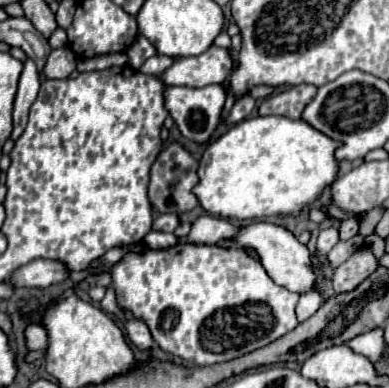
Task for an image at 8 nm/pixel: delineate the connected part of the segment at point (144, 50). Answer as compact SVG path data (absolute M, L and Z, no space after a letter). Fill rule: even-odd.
M139 34L135 44L131 44L131 48L127 50L127 54L129 54L129 66L137 70L139 64L143 64L143 60L155 56L157 50L155 50L155 46L143 34Z

